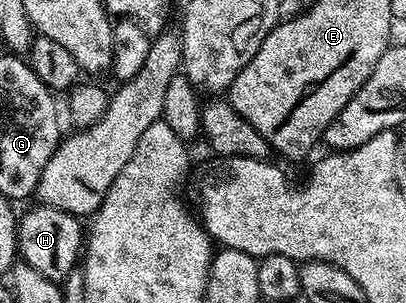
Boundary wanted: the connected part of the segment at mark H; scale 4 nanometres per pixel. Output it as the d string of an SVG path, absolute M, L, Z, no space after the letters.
M35 205L19 216L16 225L16 250L19 258L30 269L38 269L42 277L63 284L77 270L86 246L86 227L75 219L71 210L63 207Z

